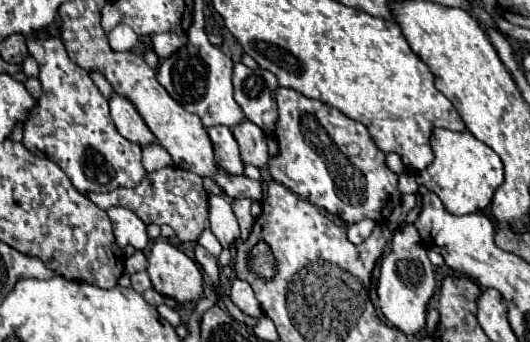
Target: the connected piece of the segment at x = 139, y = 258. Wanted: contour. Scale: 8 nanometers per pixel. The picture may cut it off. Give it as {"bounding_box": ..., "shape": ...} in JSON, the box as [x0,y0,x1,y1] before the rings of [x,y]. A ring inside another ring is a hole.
{"bounding_box":[126,251,146,275],"shape":[[[136,251],[132,257],[126,259],[126,275],[132,275],[136,271],[144,271],[146,269],[146,257],[142,251]]]}

